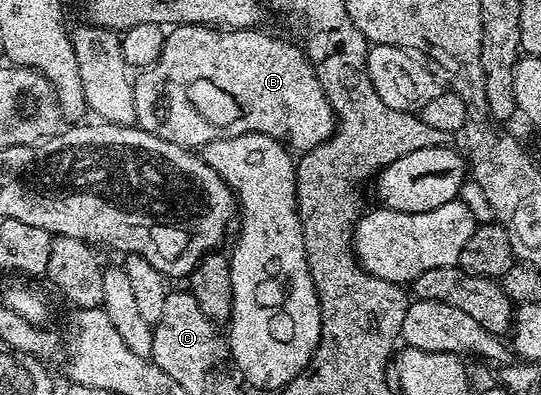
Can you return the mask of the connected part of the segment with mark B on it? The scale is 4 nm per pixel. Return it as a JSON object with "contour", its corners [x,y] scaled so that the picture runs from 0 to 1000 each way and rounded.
{"contour":[[[325,61],[307,84],[301,104],[301,127],[290,157],[270,165],[255,185],[246,223],[246,268],[251,271],[250,314],[266,324],[275,339],[290,339],[322,365],[340,370],[351,367],[353,344],[360,344],[375,324],[375,304],[390,322],[397,324],[399,337],[412,344],[444,344],[455,334],[481,334],[497,349],[514,354],[518,365],[547,387],[558,390],[593,370],[612,342],[619,337],[623,296],[619,281],[612,273],[612,261],[604,256],[604,243],[593,228],[593,208],[586,197],[582,172],[567,147],[567,134],[558,119],[536,111],[530,101],[514,101],[508,91],[492,91],[481,76],[449,71],[442,78],[407,76],[403,68],[383,68],[377,61]]]}

